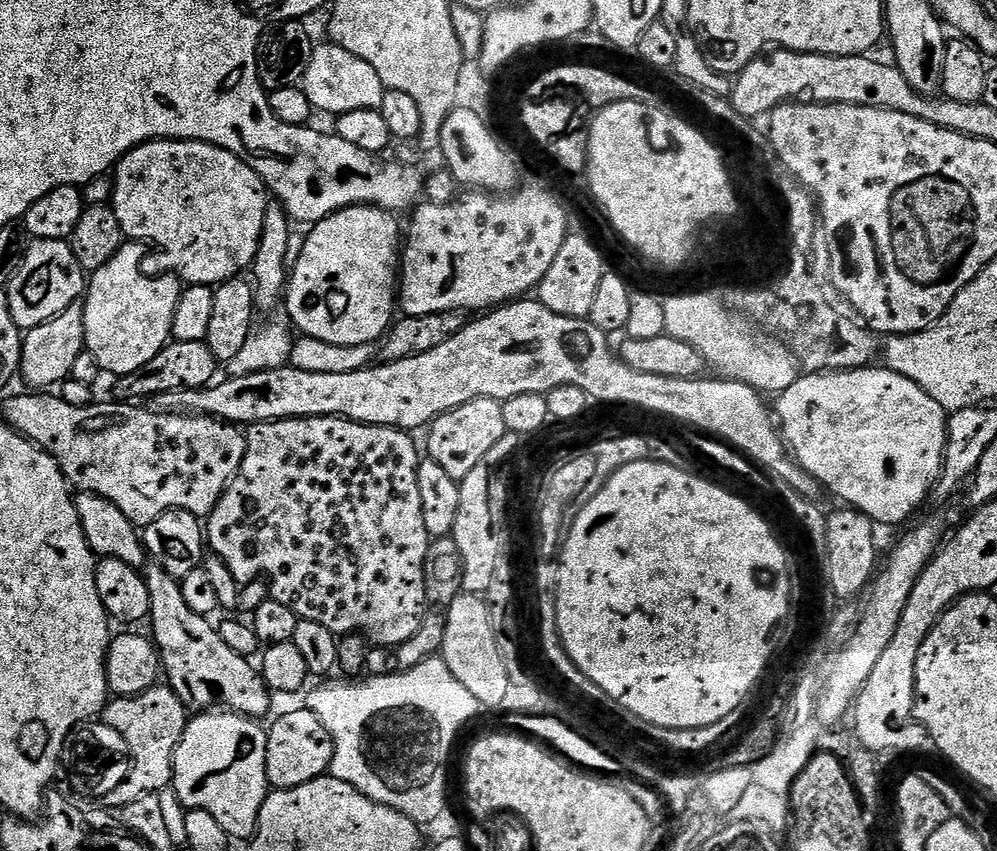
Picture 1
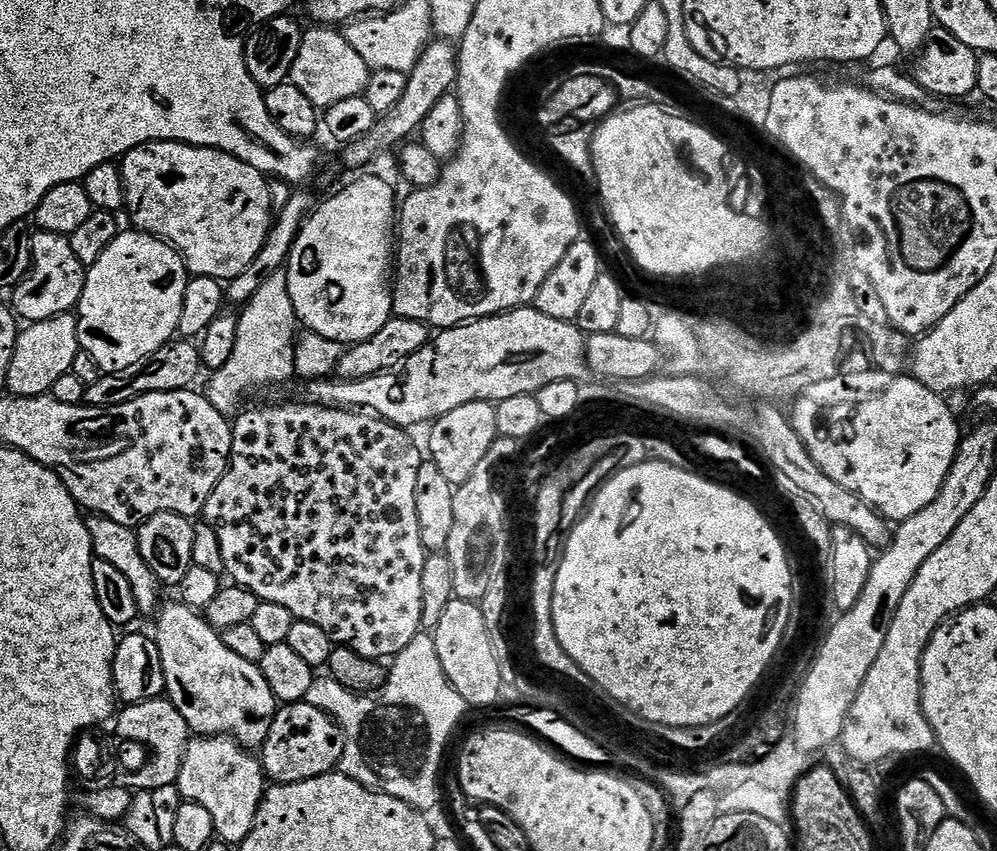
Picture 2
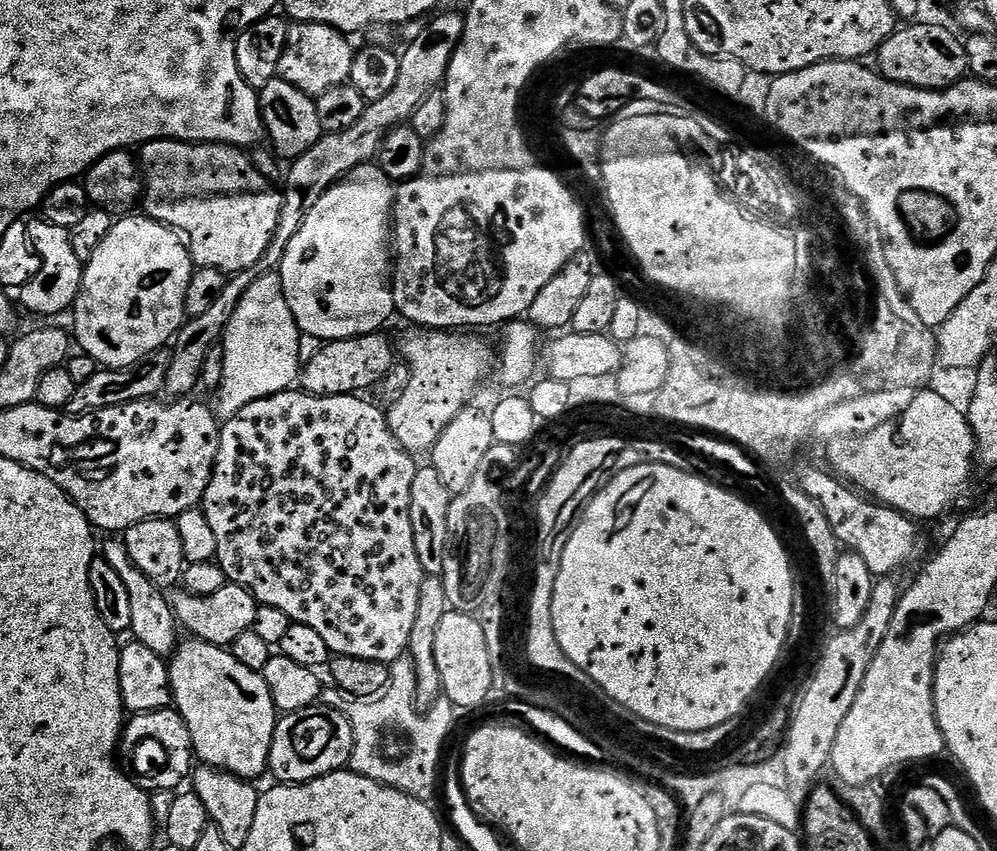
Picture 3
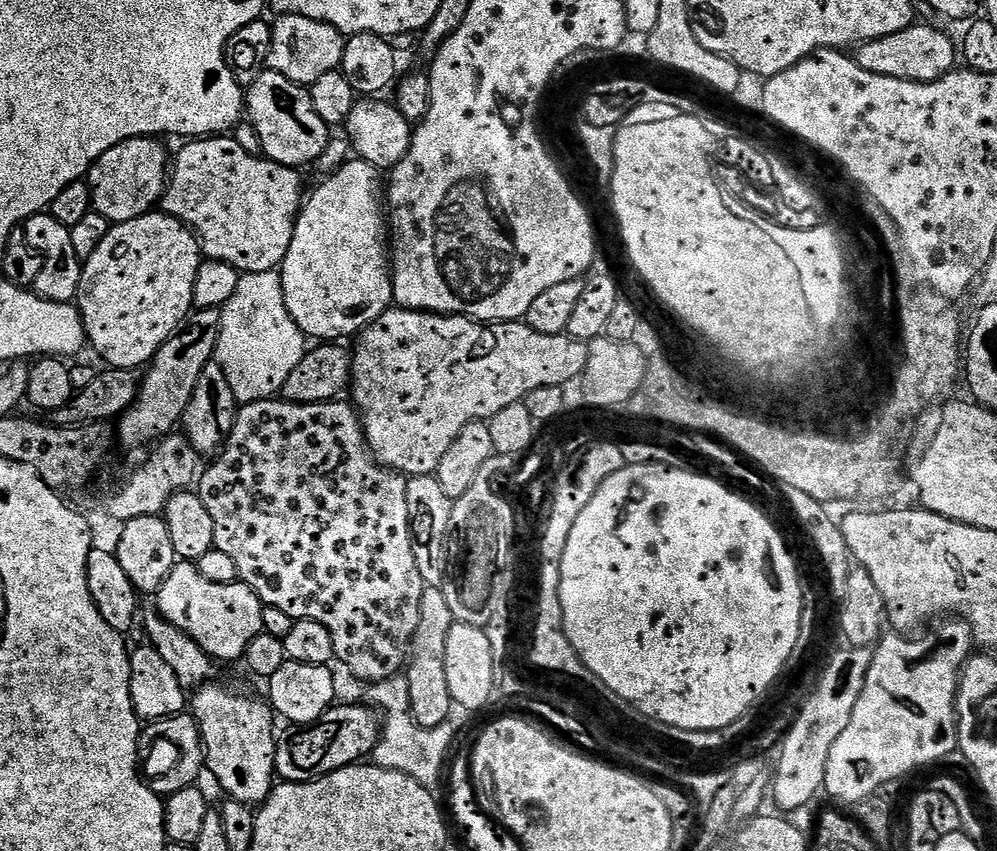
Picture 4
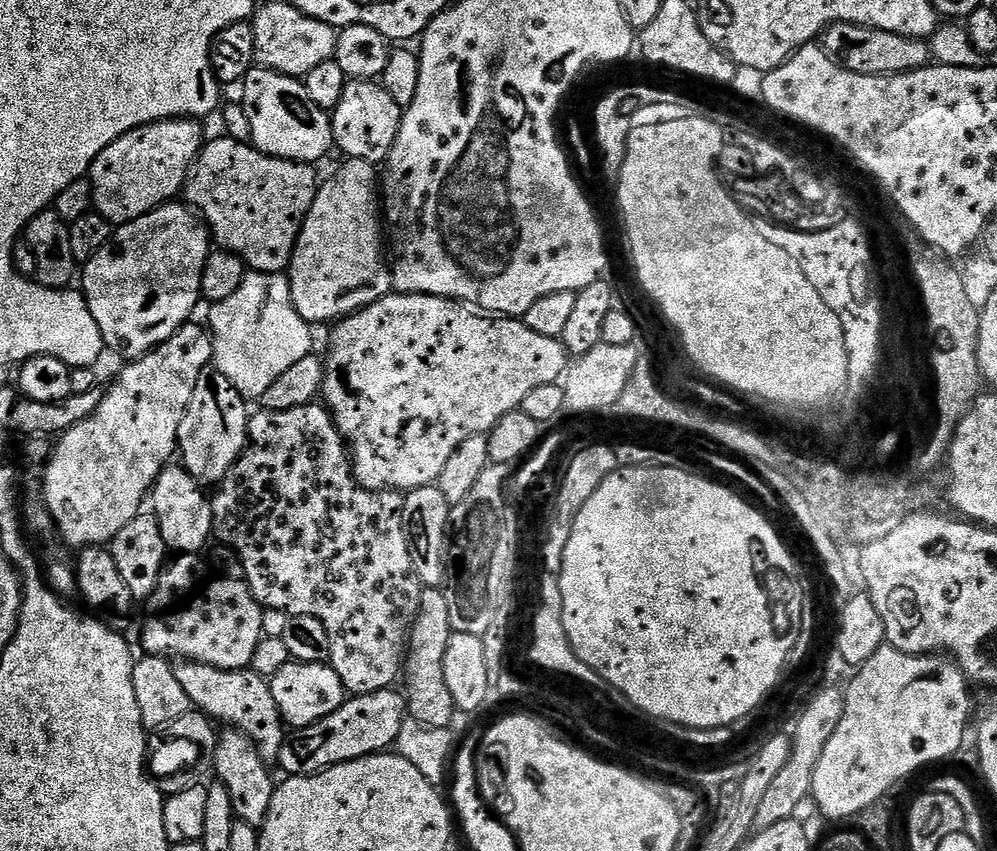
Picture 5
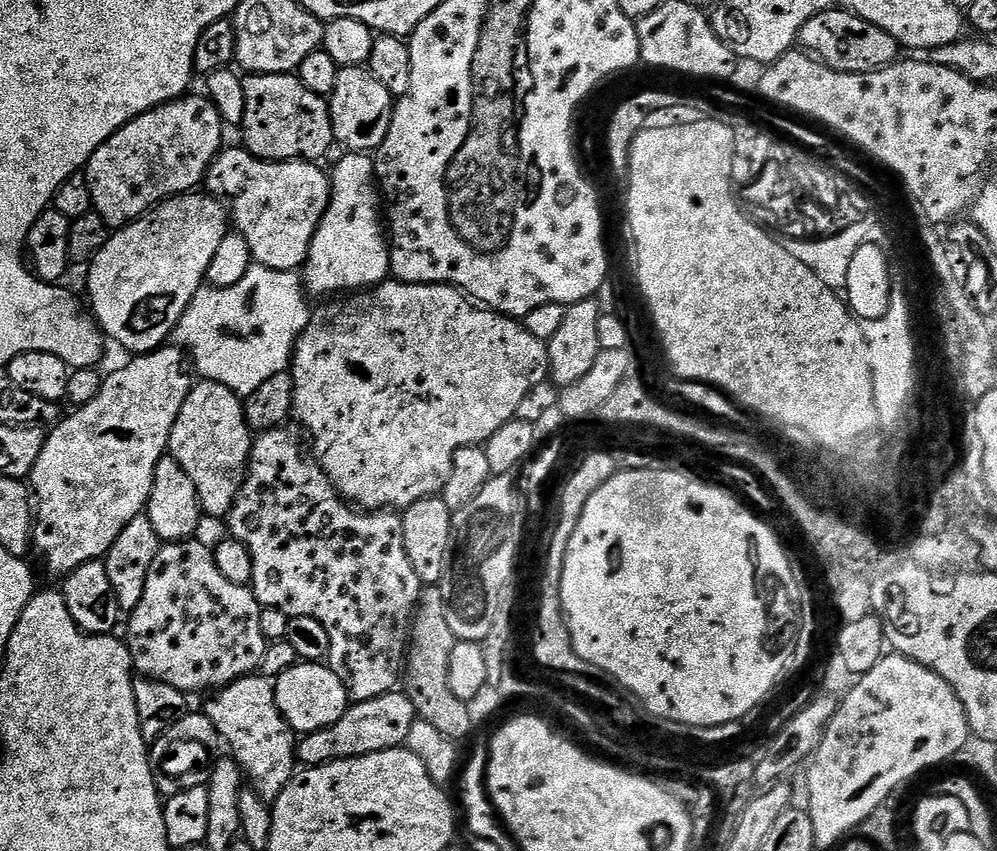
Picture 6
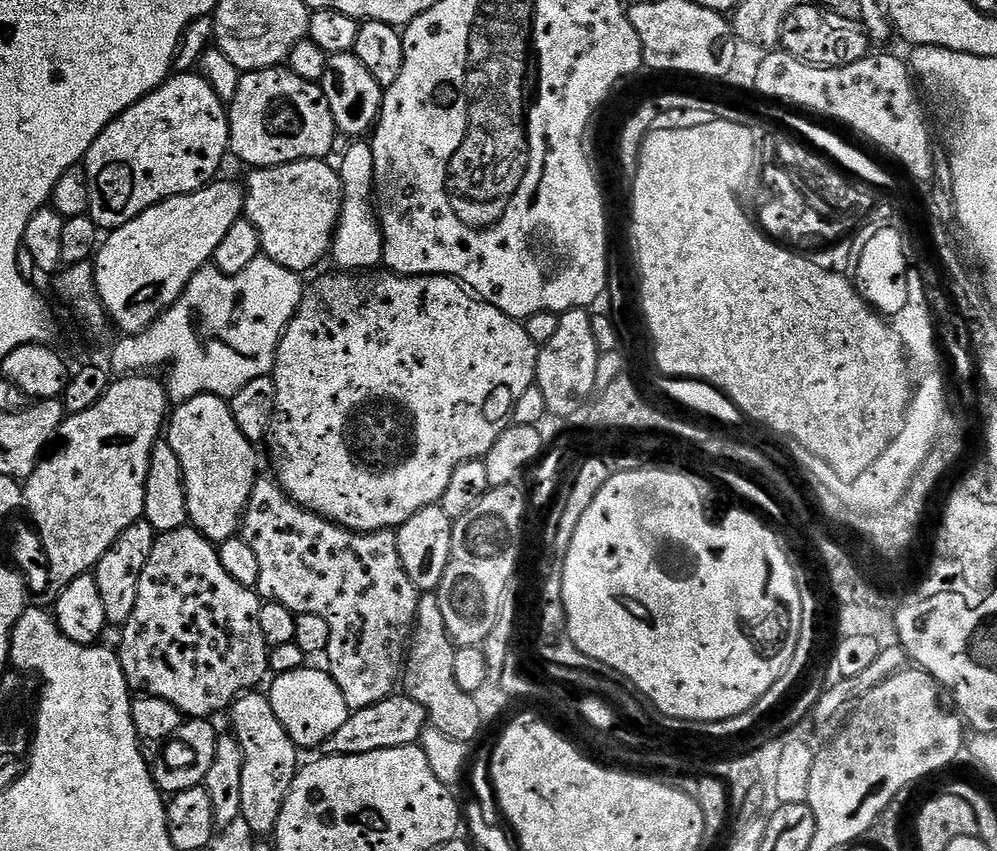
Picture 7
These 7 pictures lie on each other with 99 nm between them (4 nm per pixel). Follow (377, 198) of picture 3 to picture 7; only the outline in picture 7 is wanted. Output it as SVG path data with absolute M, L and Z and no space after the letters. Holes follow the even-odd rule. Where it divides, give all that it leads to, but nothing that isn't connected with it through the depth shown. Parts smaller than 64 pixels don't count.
M352 142L344 152L344 157L338 163L340 181L344 187L344 201L340 211L340 221L336 223L336 232L332 236L332 250L330 260L336 263L337 269L345 272L362 272L372 270L383 261L384 258L384 235L380 229L380 218L376 201L374 199L374 154L371 143Z

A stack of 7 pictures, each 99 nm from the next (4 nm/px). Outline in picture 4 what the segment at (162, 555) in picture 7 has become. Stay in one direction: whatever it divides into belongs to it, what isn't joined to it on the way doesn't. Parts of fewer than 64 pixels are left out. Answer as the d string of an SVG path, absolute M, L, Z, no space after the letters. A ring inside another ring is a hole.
M178 562L162 582L159 592L155 593L155 607L166 622L178 626L182 634L194 638L202 650L211 656L213 661L243 661L246 650L254 638L264 631L263 612L265 604L250 586L242 582L223 584L210 582L210 578L202 578L195 563Z

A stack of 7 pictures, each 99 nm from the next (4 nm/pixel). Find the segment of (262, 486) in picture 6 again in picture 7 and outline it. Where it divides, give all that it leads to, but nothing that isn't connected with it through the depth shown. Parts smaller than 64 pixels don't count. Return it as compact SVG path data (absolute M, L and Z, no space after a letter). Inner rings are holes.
M257 475L239 531L246 546L258 557L255 591L265 601L280 603L292 613L326 618L330 626L326 668L338 690L342 690L346 706L350 710L374 706L397 691L422 595L402 566L396 532L352 532L302 507L288 496L279 480L268 476Z

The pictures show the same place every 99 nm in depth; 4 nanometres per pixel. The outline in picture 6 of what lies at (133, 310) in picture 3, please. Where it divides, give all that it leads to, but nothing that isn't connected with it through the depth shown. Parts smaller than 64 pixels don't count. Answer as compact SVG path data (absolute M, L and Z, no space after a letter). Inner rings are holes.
M196 190L191 194L174 196L164 201L163 204L152 209L151 212L140 217L139 220L133 220L131 224L125 224L123 228L113 231L108 237L108 241L98 250L98 254L92 257L88 272L88 300L91 315L97 324L100 325L101 332L109 341L121 344L128 351L128 354L143 354L145 352L155 352L157 348L165 343L167 336L171 337L176 331L184 311L190 306L194 294L202 287L205 287L210 258L214 258L214 250L218 250L218 242L230 231L230 212L226 207L225 201L203 191Z

